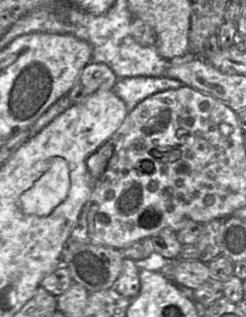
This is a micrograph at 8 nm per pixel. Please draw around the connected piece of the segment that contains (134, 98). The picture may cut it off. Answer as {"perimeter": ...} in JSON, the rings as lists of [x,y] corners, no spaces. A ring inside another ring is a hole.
{"perimeter":[[[128,77],[118,79],[114,92],[121,98],[128,110],[131,112],[144,99],[156,93],[169,89],[179,89],[184,84],[169,77]]]}

